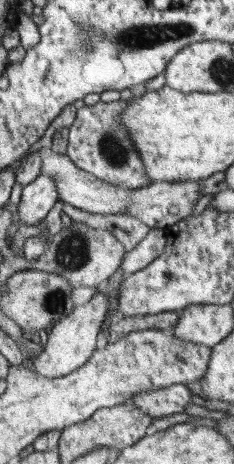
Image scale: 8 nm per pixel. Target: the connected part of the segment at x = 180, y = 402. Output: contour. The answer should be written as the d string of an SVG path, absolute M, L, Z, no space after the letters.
M174 384L160 390L135 394L132 398L134 400L132 404L153 418L160 418L183 412L186 406L193 404L192 395L186 385Z

